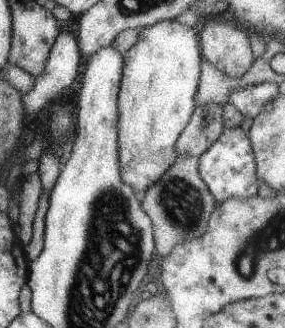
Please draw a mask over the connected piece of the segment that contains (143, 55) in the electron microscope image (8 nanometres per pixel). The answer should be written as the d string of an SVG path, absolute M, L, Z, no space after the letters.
M176 18L143 28L135 46L124 54L123 79L117 97L117 153L121 179L135 195L155 185L175 164L177 139L196 109L201 63L198 36Z

